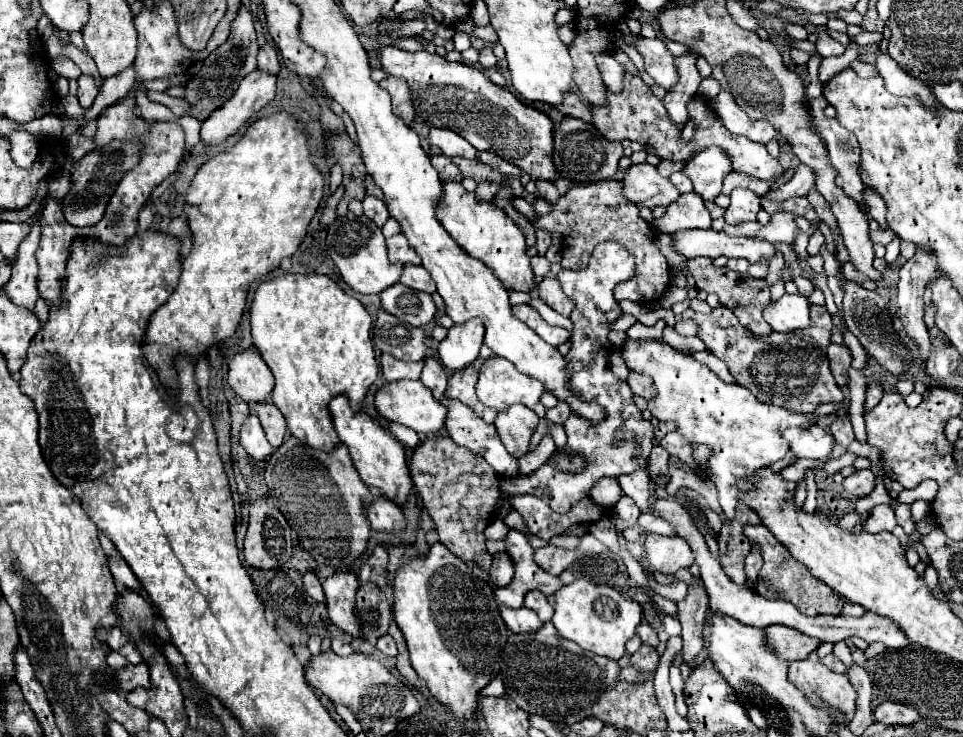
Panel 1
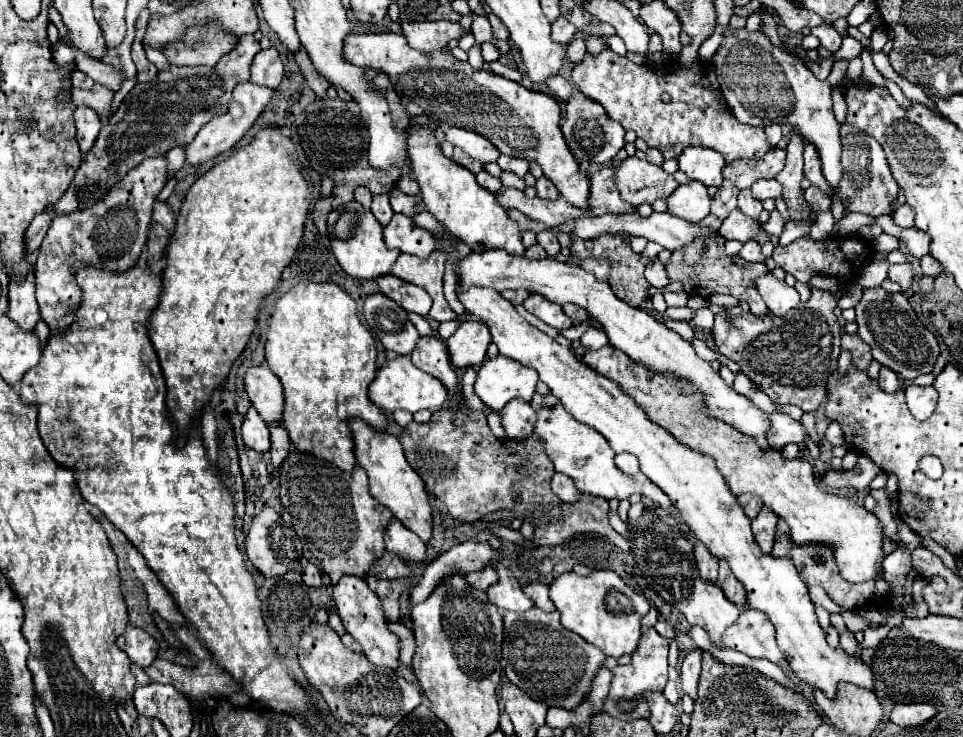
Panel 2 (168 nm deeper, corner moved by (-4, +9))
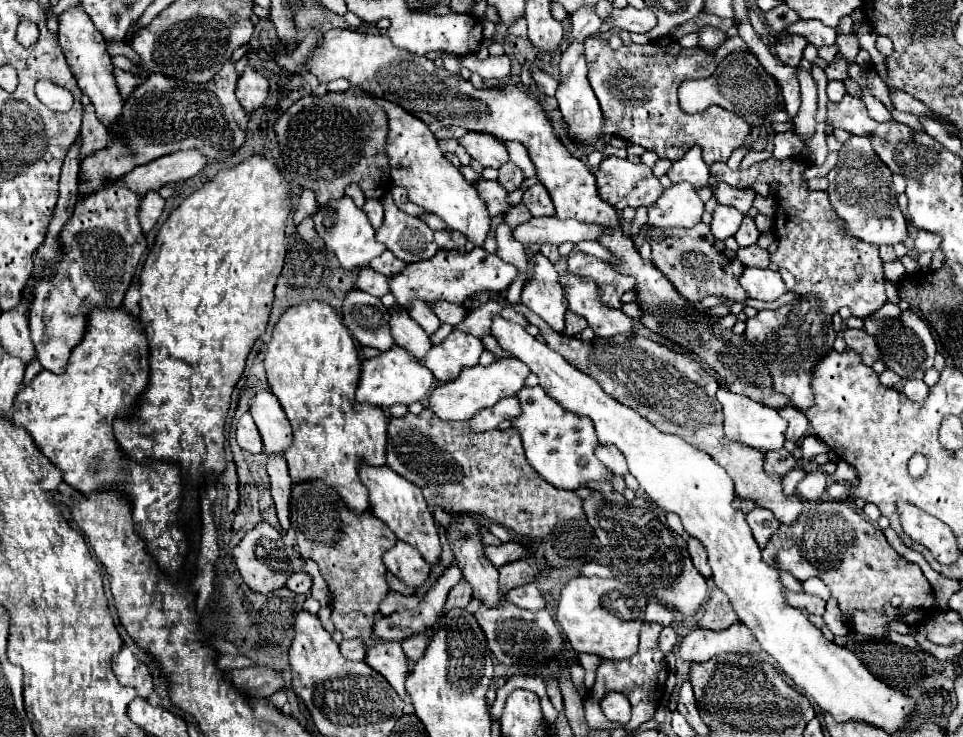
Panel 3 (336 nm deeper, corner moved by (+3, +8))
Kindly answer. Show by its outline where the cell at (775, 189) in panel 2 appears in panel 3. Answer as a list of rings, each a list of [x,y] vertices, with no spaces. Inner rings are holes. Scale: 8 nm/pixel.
[[[720,182],[718,190],[716,190],[716,198],[718,198],[718,204],[734,206],[742,214],[746,214],[752,208],[752,202],[756,198],[756,190],[752,190],[752,188],[732,188],[732,186]]]

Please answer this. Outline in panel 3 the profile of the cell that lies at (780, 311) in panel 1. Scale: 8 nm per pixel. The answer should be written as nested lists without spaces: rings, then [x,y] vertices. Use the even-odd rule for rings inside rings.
[[[744,268],[740,286],[748,292],[750,298],[762,302],[774,302],[786,292],[786,284],[782,282],[780,274],[772,272],[770,268]]]

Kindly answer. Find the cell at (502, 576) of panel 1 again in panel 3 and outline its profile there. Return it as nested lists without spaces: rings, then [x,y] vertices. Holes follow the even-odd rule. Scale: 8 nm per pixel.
[[[460,580],[448,594],[448,600],[446,600],[446,606],[444,606],[444,612],[458,606],[458,608],[466,608],[468,602],[472,600],[472,588],[470,584],[466,584],[466,580]]]

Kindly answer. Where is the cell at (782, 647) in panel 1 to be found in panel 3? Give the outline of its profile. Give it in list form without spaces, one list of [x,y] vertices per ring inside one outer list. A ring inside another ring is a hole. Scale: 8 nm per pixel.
[[[736,622],[728,630],[692,630],[682,638],[678,654],[686,662],[706,662],[718,654],[752,654],[754,644],[754,632],[746,624]]]

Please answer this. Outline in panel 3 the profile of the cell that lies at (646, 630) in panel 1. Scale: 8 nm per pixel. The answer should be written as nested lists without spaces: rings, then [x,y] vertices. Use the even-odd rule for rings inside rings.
[[[662,628],[662,632],[660,632],[660,650],[664,652],[664,654],[668,654],[670,650],[674,650],[674,646],[678,644],[678,634],[674,632],[674,628]]]

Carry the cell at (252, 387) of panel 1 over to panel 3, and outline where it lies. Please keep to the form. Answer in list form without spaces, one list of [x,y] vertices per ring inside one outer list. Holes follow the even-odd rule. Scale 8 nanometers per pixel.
[[[260,390],[250,400],[250,414],[260,430],[266,452],[284,452],[290,444],[290,422],[274,394],[270,390]]]

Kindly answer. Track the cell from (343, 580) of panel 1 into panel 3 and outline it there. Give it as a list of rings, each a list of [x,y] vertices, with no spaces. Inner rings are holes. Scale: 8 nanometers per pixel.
[[[372,636],[370,644],[366,646],[366,658],[364,660],[370,668],[380,672],[398,694],[406,696],[404,680],[408,676],[408,660],[400,648],[400,642],[374,640],[374,636]]]

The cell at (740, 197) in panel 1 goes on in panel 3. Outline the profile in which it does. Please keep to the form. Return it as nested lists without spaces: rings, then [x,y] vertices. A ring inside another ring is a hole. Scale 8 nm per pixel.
[[[744,216],[742,226],[740,226],[740,230],[736,232],[736,236],[734,236],[736,242],[738,242],[738,246],[756,244],[756,242],[758,242],[758,236],[760,236],[760,232],[758,232],[758,228],[756,228],[756,224],[754,224],[754,218]]]

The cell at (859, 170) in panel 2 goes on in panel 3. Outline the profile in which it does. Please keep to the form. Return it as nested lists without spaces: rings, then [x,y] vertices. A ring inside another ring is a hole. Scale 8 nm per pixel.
[[[850,136],[848,142],[842,144],[842,150],[838,152],[838,162],[828,172],[828,184],[830,202],[836,214],[846,220],[852,236],[876,246],[894,246],[906,240],[906,220],[896,202],[892,172],[872,150],[870,136]]]

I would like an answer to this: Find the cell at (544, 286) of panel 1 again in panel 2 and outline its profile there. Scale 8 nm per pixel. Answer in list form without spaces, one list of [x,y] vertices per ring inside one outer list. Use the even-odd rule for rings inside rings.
[[[571,303],[563,305],[563,311],[565,311],[565,315],[573,321],[573,325],[579,325],[579,323],[587,321],[587,317],[589,317],[583,307],[577,307],[577,305],[571,305]]]

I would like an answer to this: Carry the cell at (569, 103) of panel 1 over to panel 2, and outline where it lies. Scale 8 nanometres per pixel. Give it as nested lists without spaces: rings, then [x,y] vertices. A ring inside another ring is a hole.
[[[553,75],[553,79],[547,79],[545,83],[547,83],[547,87],[551,89],[551,93],[557,95],[555,99],[559,99],[559,101],[567,101],[567,99],[569,99],[573,87],[571,87],[571,83],[565,81],[561,75]]]

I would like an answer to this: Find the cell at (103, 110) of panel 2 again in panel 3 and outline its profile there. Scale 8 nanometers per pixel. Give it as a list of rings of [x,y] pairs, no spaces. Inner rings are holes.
[[[92,104],[84,106],[80,136],[82,136],[82,156],[94,152],[94,148],[104,148],[106,146],[108,128],[106,128],[104,122],[98,120]]]

